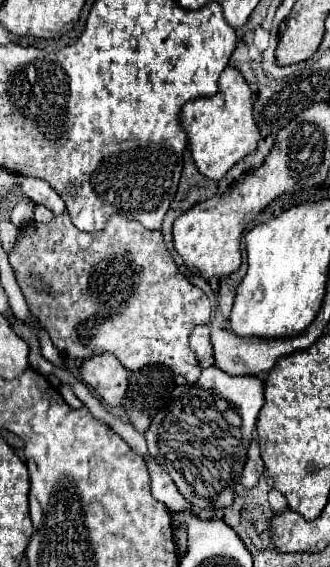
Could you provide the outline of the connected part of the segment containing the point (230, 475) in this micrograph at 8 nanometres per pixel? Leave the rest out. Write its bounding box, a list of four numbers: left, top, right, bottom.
[145,368,265,508]

